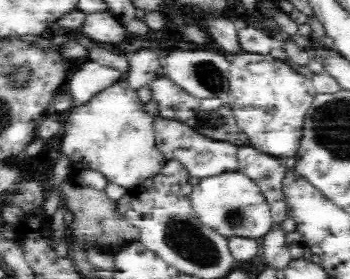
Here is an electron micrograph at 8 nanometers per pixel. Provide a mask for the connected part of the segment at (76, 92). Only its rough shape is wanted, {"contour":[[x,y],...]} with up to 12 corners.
{"contour":[[98,62],[82,64],[64,92],[70,106],[50,116],[68,116],[124,74]]}

